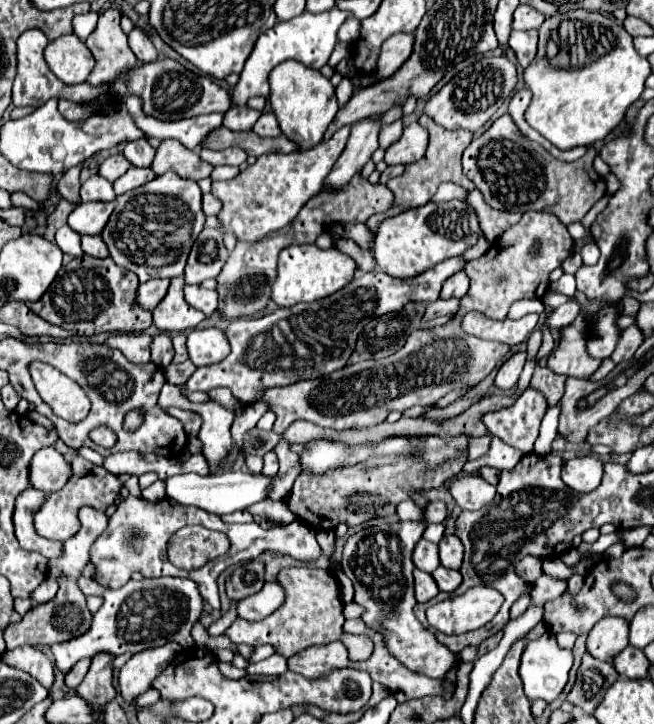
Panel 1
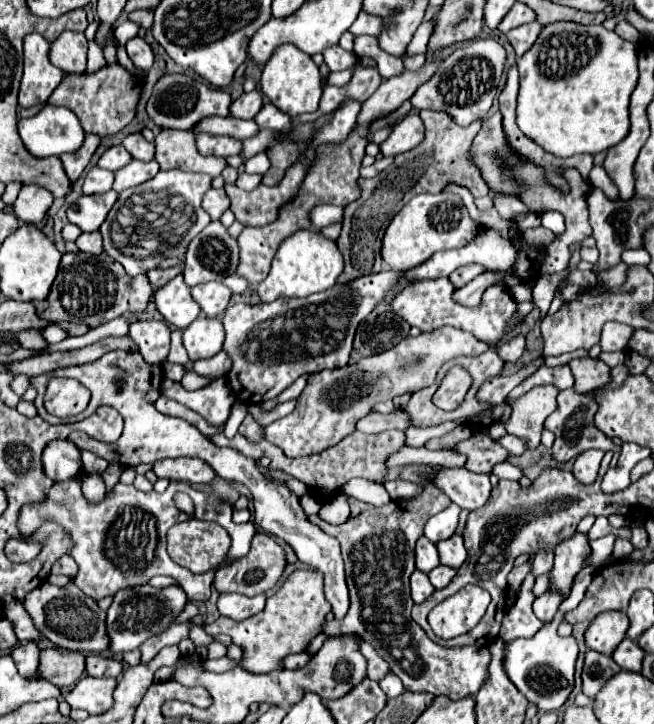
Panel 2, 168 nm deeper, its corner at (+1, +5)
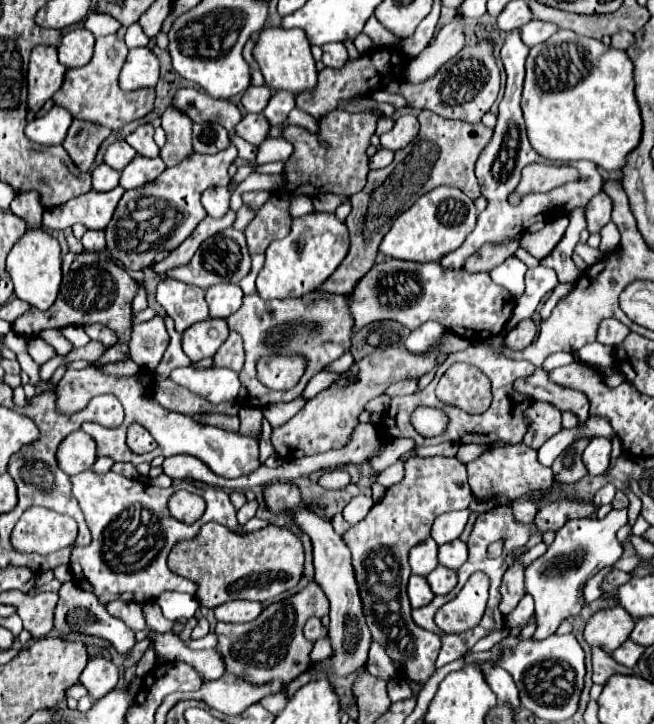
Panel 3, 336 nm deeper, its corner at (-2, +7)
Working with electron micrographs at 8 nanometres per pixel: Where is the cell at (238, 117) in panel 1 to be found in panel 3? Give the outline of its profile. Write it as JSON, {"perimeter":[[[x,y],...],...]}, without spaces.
{"perimeter":[[[249,86],[241,102],[247,112],[263,112],[269,98],[271,98],[271,90],[267,86]]]}

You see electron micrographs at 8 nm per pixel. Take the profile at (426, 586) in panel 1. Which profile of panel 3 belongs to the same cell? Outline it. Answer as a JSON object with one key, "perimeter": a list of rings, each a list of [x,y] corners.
{"perimeter":[[[415,574],[409,578],[407,596],[409,596],[409,602],[411,602],[413,608],[421,608],[421,606],[429,604],[435,598],[435,594],[431,592],[427,580],[423,576],[415,576]]]}

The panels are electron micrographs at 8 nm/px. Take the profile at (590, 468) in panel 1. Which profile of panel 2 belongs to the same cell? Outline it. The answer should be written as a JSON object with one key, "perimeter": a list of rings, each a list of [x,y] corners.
{"perimeter":[[[586,450],[586,452],[582,452],[574,460],[574,466],[572,466],[572,474],[576,476],[576,480],[582,482],[582,484],[592,484],[592,480],[596,480],[596,476],[598,476],[602,456],[604,456],[602,450]]]}

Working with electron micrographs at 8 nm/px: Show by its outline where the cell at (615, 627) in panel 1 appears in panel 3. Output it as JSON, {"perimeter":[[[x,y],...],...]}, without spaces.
{"perimeter":[[[605,608],[595,612],[585,626],[585,640],[591,646],[603,648],[605,652],[613,652],[619,648],[631,634],[635,620],[625,612],[625,608]]]}

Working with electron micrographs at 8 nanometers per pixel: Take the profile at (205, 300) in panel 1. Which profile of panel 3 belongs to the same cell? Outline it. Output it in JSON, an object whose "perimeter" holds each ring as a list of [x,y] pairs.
{"perimeter":[[[215,284],[205,290],[209,314],[213,318],[227,318],[243,304],[243,290],[237,284]]]}

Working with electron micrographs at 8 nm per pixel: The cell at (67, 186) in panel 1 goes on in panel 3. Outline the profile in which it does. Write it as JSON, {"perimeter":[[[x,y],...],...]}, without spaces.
{"perimeter":[[[73,120],[67,138],[63,140],[63,148],[71,156],[71,160],[77,164],[81,172],[87,172],[91,168],[91,162],[101,146],[101,142],[111,134],[109,128],[103,128],[101,124],[91,124],[85,120]]]}

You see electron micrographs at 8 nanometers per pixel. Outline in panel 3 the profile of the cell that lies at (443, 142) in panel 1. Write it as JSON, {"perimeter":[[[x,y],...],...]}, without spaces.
{"perimeter":[[[421,110],[417,118],[421,130],[415,140],[395,152],[395,160],[389,166],[381,170],[371,170],[365,188],[351,196],[353,210],[345,218],[351,234],[351,248],[343,264],[339,264],[339,268],[323,282],[323,288],[319,288],[319,292],[349,294],[357,280],[363,278],[365,272],[375,264],[377,248],[397,216],[409,210],[417,202],[417,198],[431,192],[433,188],[453,186],[465,192],[471,200],[477,200],[481,196],[479,182],[473,170],[481,150],[491,140],[493,130],[481,122],[469,124],[463,120],[447,120],[431,110]]]}

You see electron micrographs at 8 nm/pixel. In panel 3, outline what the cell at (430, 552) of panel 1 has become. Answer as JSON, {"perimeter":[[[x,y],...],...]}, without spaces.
{"perimeter":[[[427,538],[425,542],[417,544],[409,552],[409,566],[411,572],[417,576],[427,576],[437,568],[437,544],[433,538]]]}

